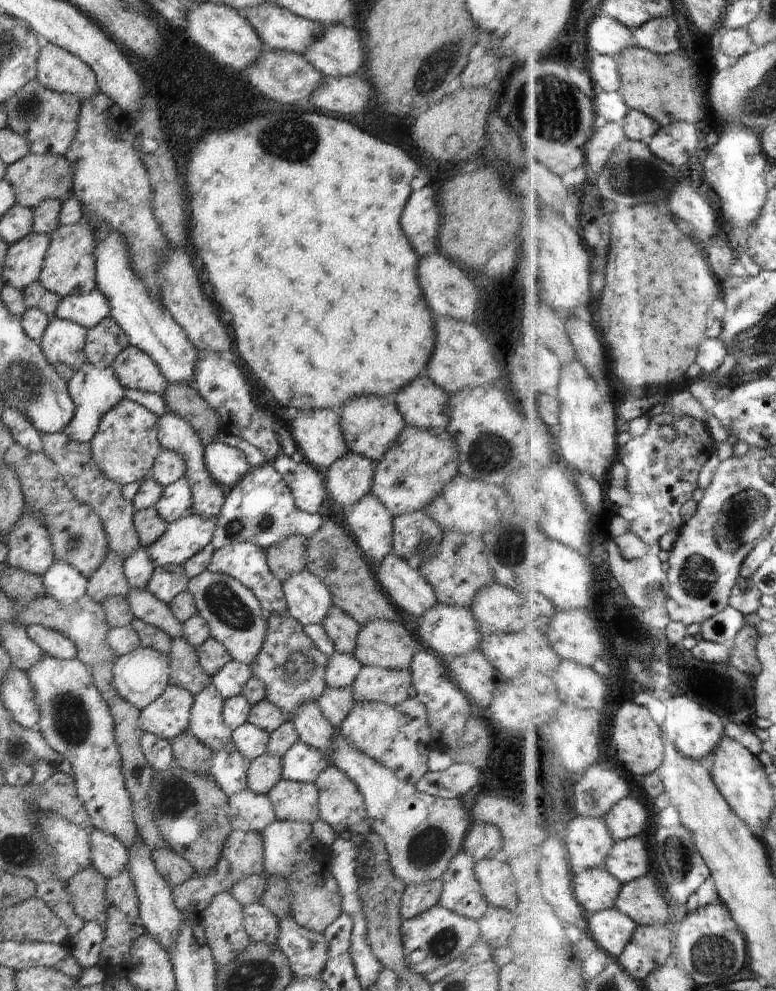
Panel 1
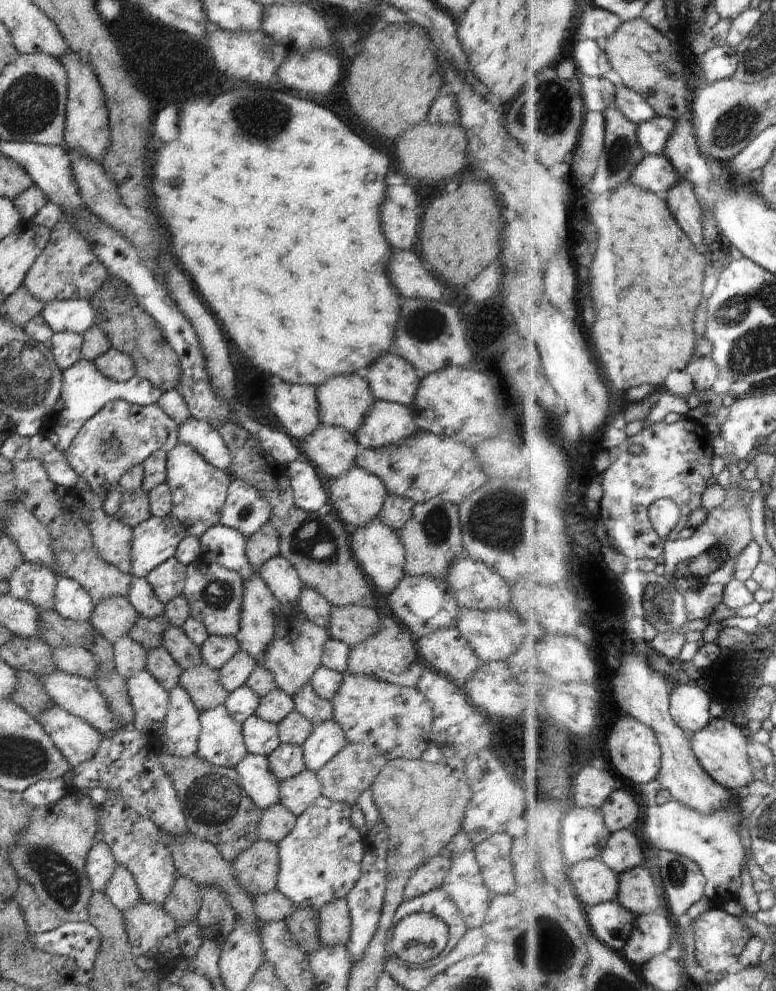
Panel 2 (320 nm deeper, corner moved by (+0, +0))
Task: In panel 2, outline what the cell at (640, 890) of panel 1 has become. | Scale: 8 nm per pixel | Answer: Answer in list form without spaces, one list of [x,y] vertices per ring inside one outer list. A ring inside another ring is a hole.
[[[636,867],[621,874],[618,900],[639,917],[660,912],[662,900],[652,874]]]

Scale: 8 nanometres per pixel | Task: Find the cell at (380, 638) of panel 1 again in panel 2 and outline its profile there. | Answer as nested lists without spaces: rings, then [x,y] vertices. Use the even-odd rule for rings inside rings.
[[[358,605],[333,606],[325,629],[330,637],[352,648],[380,628],[379,618],[375,609]]]

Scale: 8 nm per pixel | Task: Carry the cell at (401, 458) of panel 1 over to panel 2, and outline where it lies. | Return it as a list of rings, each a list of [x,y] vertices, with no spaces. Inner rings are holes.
[[[376,399],[354,436],[364,448],[375,449],[399,443],[416,431],[410,408]]]

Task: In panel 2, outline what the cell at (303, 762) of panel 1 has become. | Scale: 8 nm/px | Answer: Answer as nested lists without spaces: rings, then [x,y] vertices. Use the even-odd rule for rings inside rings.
[[[336,721],[317,724],[301,746],[308,770],[319,771],[347,744],[346,735]]]

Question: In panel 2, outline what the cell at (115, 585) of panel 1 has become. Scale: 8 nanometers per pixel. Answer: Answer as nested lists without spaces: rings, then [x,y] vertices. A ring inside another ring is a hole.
[[[110,597],[94,607],[89,621],[108,642],[114,644],[129,634],[139,617],[126,597]]]

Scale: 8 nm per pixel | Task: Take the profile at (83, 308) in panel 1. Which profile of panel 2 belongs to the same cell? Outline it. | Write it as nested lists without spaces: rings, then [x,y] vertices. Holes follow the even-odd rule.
[[[84,299],[47,302],[40,316],[55,333],[72,331],[82,335],[95,324],[93,306]]]

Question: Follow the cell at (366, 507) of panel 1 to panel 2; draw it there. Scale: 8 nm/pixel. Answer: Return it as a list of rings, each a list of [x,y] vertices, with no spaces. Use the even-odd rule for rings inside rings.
[[[352,465],[346,474],[338,478],[326,478],[325,483],[330,490],[329,502],[332,513],[346,527],[363,527],[368,521],[375,519],[388,496],[385,484],[376,475],[370,474],[358,465]]]

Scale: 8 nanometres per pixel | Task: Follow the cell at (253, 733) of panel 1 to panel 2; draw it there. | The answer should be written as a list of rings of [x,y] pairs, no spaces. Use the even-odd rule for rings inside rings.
[[[254,714],[241,723],[243,741],[248,753],[268,756],[280,746],[279,730],[276,723],[265,721]]]

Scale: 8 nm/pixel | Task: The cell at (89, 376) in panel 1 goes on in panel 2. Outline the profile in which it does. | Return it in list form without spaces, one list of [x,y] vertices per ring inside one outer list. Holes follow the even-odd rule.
[[[84,358],[76,361],[70,368],[63,370],[61,383],[60,396],[52,409],[51,415],[44,421],[40,434],[62,452],[70,446],[84,423],[88,422],[97,412],[100,412],[107,402],[122,399],[137,405],[149,405],[156,403],[163,393],[149,380],[143,379],[137,374],[126,382],[105,377],[100,374],[94,363],[88,362]]]

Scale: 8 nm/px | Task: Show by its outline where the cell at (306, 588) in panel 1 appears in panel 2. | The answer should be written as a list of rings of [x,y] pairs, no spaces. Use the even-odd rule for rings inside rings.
[[[282,555],[255,567],[255,572],[261,576],[280,604],[296,604],[304,584],[294,566]]]

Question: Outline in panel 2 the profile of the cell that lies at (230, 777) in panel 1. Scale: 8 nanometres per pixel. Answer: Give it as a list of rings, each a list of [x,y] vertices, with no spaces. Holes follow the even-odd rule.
[[[247,753],[235,768],[245,793],[262,811],[280,803],[280,780],[270,770],[268,757]]]

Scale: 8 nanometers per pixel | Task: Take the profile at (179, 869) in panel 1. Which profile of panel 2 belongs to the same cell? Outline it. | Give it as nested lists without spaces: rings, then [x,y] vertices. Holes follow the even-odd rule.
[[[178,876],[163,909],[172,915],[176,924],[187,925],[199,915],[201,891],[202,888],[197,883],[189,878]]]

